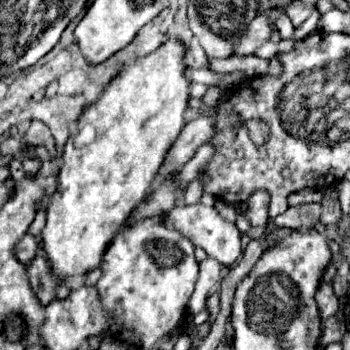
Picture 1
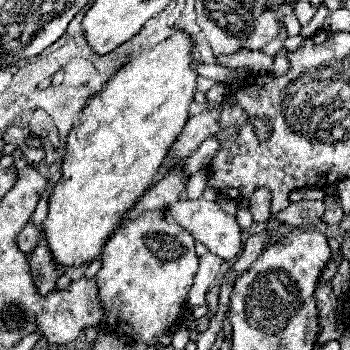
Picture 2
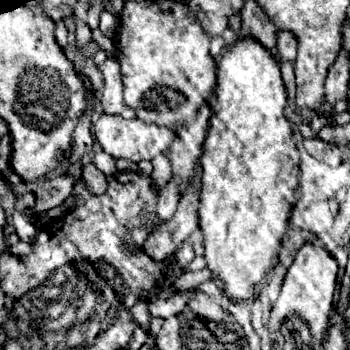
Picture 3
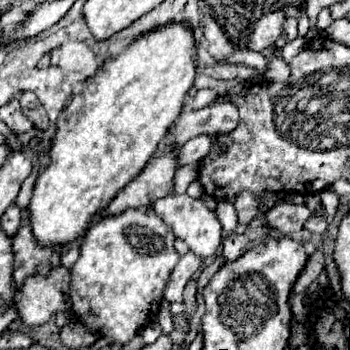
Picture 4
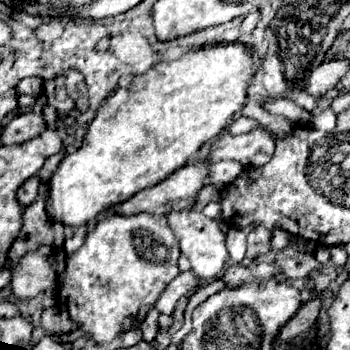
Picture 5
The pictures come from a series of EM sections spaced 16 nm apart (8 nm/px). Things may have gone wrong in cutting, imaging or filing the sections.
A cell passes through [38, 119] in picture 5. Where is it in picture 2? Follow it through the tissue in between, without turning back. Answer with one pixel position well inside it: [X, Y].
[3, 180]

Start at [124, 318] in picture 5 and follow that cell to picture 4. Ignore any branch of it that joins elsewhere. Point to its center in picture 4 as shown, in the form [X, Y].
[127, 263]

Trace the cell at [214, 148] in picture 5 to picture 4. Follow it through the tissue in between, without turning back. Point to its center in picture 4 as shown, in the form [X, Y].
[220, 117]

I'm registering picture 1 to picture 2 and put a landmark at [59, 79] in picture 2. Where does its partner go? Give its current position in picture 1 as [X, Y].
[54, 89]

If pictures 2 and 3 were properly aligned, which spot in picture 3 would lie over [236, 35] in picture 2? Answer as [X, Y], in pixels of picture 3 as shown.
[193, 320]

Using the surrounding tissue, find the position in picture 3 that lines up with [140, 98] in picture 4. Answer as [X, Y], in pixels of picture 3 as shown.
[240, 217]

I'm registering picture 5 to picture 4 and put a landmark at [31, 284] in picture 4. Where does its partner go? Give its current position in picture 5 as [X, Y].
[29, 258]

